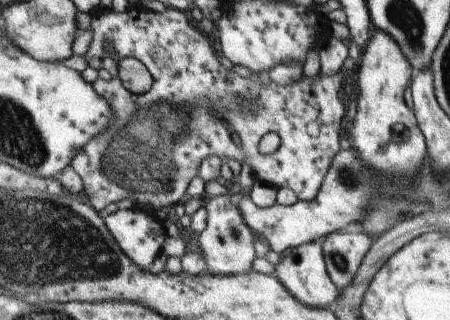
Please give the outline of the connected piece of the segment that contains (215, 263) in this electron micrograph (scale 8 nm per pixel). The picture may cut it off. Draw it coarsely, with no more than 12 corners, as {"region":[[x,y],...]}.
{"region":[[231,194],[205,206],[207,271],[253,271],[255,236]]}

